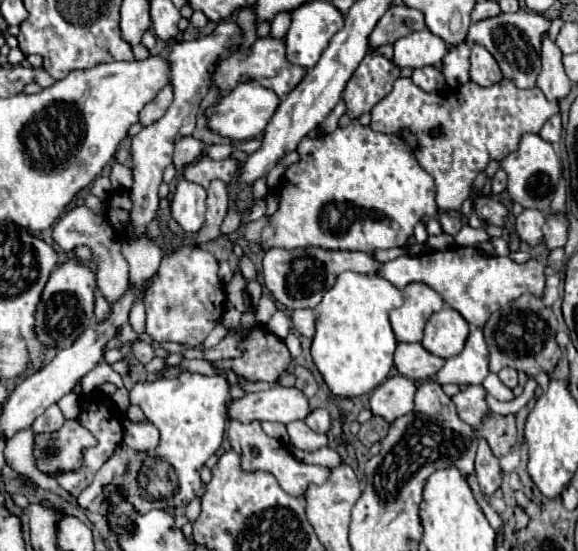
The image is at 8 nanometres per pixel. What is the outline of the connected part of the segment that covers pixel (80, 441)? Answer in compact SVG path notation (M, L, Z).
M65 420L57 432L35 434L35 466L47 476L75 472L81 468L83 450L95 444L97 438L79 420Z

